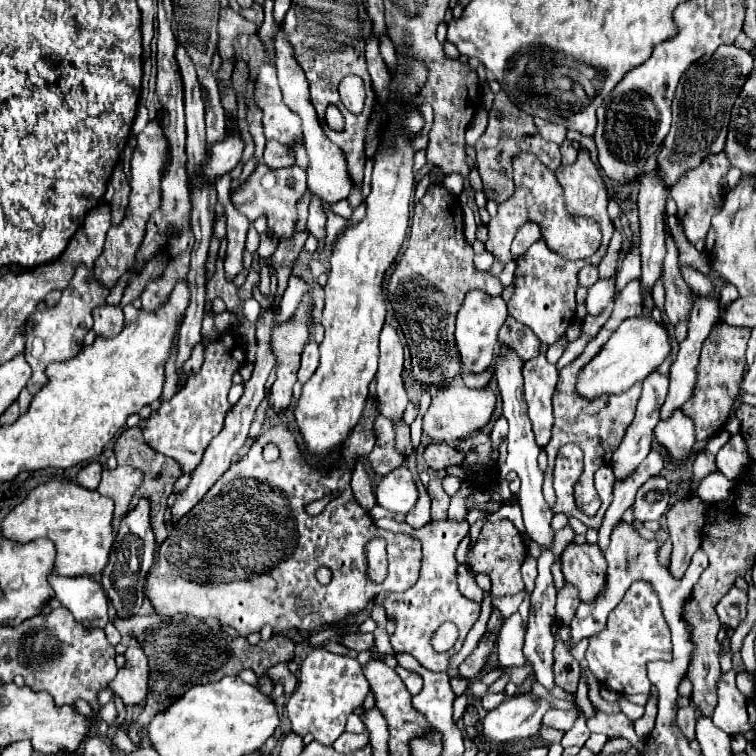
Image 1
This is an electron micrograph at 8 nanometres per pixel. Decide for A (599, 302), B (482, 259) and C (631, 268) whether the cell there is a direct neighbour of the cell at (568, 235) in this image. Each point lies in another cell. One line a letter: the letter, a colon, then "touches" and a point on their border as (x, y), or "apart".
A: apart
B: touches (492, 253)
C: apart

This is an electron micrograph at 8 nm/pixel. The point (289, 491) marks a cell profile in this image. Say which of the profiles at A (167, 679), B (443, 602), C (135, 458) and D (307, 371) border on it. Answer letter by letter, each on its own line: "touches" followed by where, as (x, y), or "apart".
A: touches (233, 631)
B: touches (421, 559)
C: touches (165, 537)
D: apart

